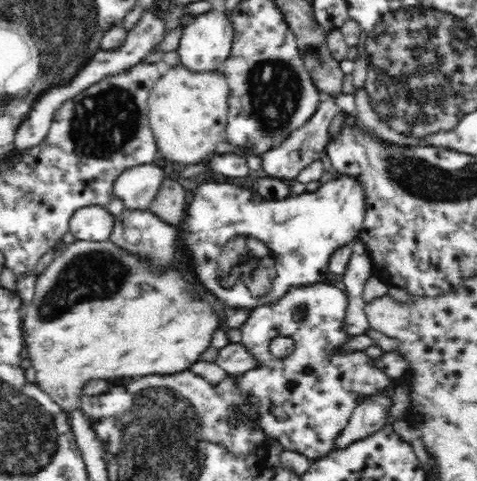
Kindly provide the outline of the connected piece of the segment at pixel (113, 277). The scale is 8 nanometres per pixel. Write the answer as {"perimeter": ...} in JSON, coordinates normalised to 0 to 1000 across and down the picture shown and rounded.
{"perimeter":[[[159,497],[147,505],[130,526],[113,534],[103,551],[78,576],[73,590],[73,609],[65,632],[46,642],[48,674],[46,688],[52,688],[52,707],[59,711],[59,740],[67,748],[67,761],[75,765],[80,782],[80,802],[105,819],[105,827],[126,840],[124,848],[138,859],[138,869],[151,857],[166,850],[168,823],[172,823],[172,802],[184,790],[197,786],[281,786],[281,782],[310,782],[310,778],[365,778],[365,773],[382,773],[394,769],[403,757],[411,757],[423,740],[423,732],[432,732],[444,715],[444,699],[449,690],[461,682],[461,657],[453,653],[453,644],[419,615],[419,607],[411,603],[411,595],[373,565],[373,553],[361,549],[361,561],[352,565],[331,565],[314,557],[314,545],[306,545],[302,536],[289,536],[275,524],[260,520],[254,511],[239,507],[235,501],[178,501]]]}

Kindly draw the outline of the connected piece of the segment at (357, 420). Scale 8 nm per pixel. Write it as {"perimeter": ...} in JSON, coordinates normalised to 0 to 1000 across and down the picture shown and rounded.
{"perimeter":[[[824,815],[813,823],[790,819],[784,827],[771,827],[742,846],[725,892],[700,919],[698,936],[723,933],[732,923],[769,911],[811,886],[809,869],[813,869],[813,848],[822,840],[822,821]]]}

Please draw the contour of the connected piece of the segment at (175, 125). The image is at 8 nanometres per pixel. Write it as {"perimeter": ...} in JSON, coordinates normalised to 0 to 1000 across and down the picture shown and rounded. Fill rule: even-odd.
{"perimeter":[[[382,131],[356,137],[321,175],[308,214],[308,245],[329,312],[344,328],[377,341],[432,337],[457,295],[478,295],[474,260],[482,185],[461,146],[405,150]]]}

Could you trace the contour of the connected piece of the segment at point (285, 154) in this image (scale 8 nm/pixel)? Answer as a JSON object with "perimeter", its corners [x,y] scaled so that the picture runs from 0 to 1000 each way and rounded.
{"perimeter":[[[688,200],[675,216],[665,225],[662,233],[648,245],[648,254],[604,281],[604,287],[570,312],[549,316],[543,322],[549,331],[547,349],[558,368],[579,370],[587,374],[618,372],[637,345],[660,337],[673,328],[671,320],[683,308],[683,274],[688,262],[696,254],[696,245],[704,241],[704,233],[715,229],[700,202]]]}

